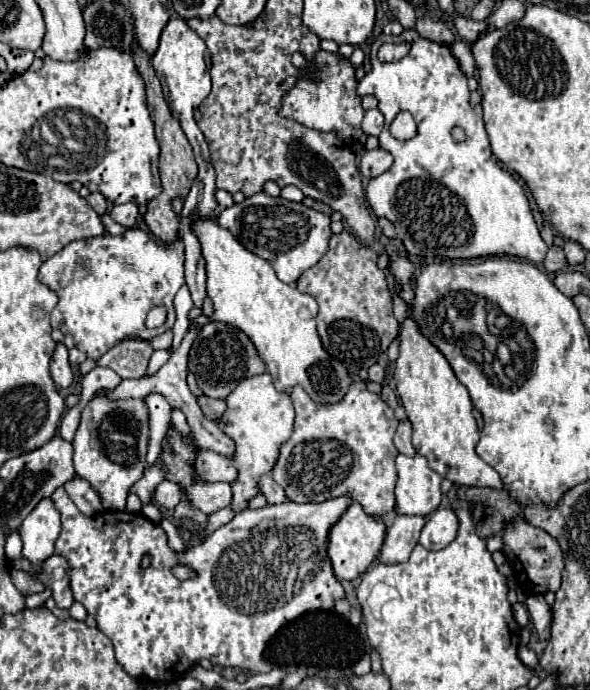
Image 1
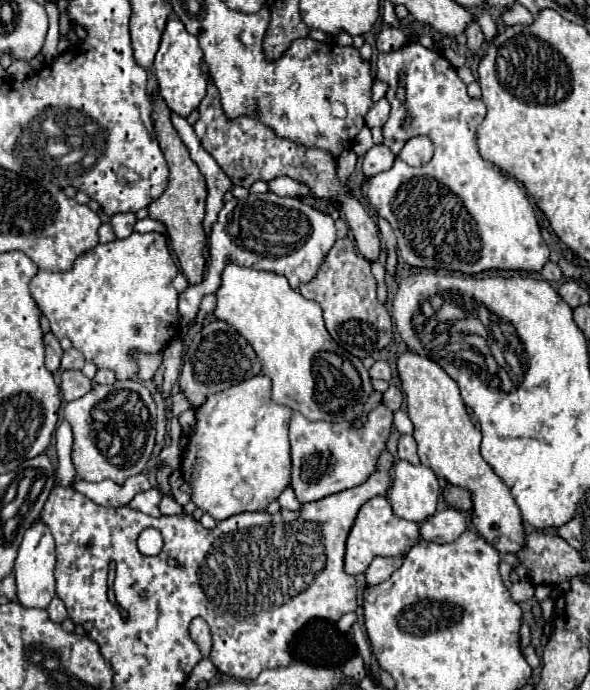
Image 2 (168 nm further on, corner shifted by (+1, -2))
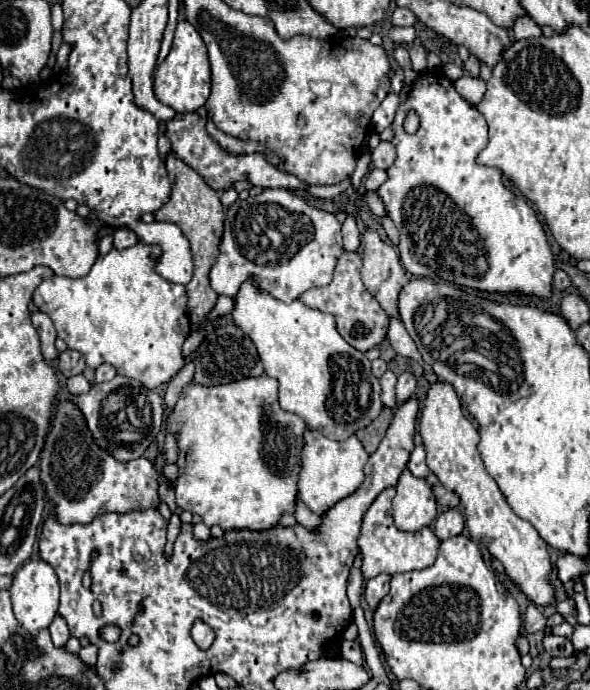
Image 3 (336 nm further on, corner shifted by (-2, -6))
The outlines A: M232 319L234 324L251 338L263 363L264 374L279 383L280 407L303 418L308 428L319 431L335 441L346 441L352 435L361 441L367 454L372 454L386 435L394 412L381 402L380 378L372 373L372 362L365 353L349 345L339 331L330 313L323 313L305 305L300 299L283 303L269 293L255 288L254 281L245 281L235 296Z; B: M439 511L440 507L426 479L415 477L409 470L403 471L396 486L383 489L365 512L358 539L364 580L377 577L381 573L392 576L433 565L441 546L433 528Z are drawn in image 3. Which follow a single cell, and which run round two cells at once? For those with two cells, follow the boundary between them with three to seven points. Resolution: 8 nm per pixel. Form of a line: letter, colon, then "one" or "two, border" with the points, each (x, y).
A: two, border (384, 407), (364, 428), (353, 434)
B: two, border (396, 486), (391, 501), (393, 523), (400, 530), (409, 532), (423, 526), (432, 526)

